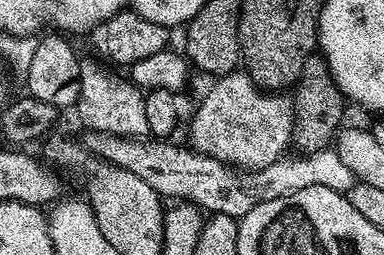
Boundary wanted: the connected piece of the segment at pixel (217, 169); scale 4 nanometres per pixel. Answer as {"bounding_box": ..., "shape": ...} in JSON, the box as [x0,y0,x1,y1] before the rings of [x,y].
{"bounding_box":[79,130,355,220],"shape":[[[85,130],[82,135],[79,138],[80,144],[89,154],[113,166],[134,172],[135,176],[146,180],[162,199],[188,200],[206,213],[231,216],[238,220],[259,204],[302,188],[327,187],[332,191],[346,193],[355,181],[352,170],[339,159],[336,149],[330,147],[317,153],[294,154],[291,158],[283,156],[263,170],[242,171],[192,149],[179,150],[177,145],[171,144],[172,141],[152,136],[144,139],[125,138],[94,130]]]}

